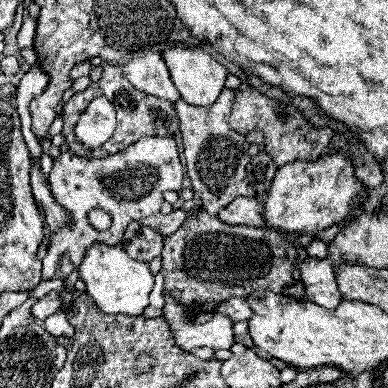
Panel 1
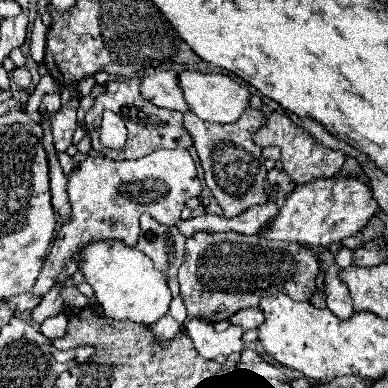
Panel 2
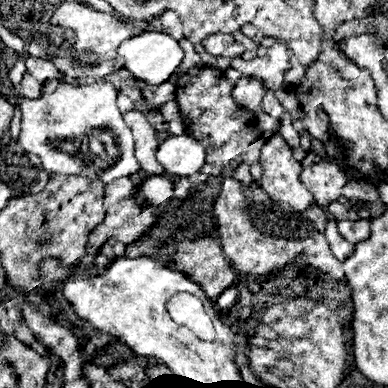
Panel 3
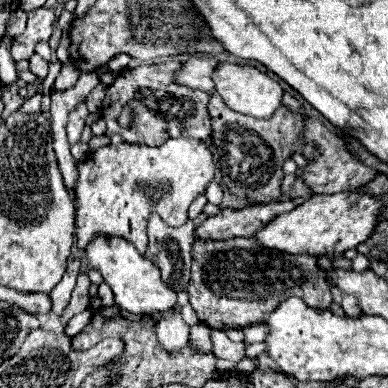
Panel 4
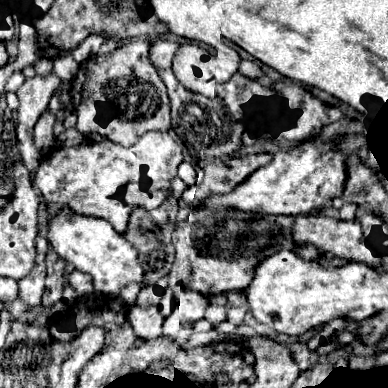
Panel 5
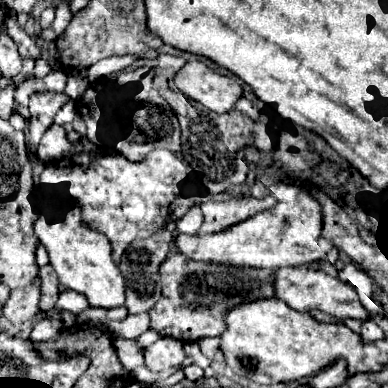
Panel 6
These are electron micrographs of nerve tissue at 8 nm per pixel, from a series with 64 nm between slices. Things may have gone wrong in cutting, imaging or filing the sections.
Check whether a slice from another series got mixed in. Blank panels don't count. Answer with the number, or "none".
3

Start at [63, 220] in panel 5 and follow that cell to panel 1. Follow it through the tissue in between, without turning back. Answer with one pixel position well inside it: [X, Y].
[119, 286]

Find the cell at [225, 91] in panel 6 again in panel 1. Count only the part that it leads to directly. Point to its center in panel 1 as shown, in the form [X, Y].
[197, 76]

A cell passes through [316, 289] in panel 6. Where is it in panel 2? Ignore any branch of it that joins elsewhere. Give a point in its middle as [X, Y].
[386, 294]

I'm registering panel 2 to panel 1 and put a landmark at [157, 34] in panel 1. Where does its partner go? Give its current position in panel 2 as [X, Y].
[162, 56]

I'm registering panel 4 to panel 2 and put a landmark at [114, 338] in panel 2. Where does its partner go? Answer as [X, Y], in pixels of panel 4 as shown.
[132, 330]

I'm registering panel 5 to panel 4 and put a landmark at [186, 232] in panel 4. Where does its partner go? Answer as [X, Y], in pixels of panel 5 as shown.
[168, 213]

